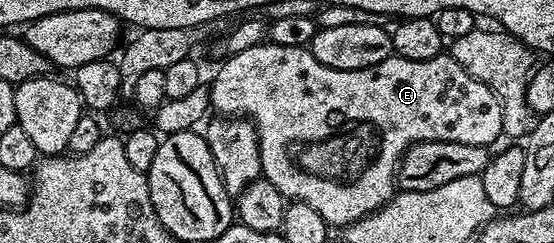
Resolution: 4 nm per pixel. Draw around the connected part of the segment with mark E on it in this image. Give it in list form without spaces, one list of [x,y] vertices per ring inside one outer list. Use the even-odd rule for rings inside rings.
[[[263,42],[248,50],[240,50],[240,54],[235,56],[225,57],[221,63],[218,73],[214,76],[214,85],[209,85],[208,88],[213,111],[226,118],[249,120],[258,129],[259,156],[262,163],[261,175],[268,182],[272,182],[272,186],[276,186],[276,190],[280,190],[283,197],[290,200],[302,200],[308,206],[312,206],[312,210],[316,210],[316,214],[320,214],[320,218],[324,218],[327,225],[330,226],[334,226],[334,224],[345,226],[354,224],[357,220],[363,220],[369,212],[378,211],[379,202],[385,202],[395,195],[396,169],[399,160],[411,144],[424,143],[426,140],[439,140],[448,143],[468,143],[480,147],[492,145],[491,143],[497,136],[503,135],[502,107],[496,94],[488,86],[484,86],[484,82],[472,78],[472,74],[468,74],[468,70],[464,70],[464,66],[460,66],[460,62],[456,62],[454,57],[449,54],[428,58],[424,62],[412,62],[403,56],[391,54],[387,60],[371,68],[336,70],[316,62],[309,47],[297,48],[296,46],[280,46],[279,44]]]

